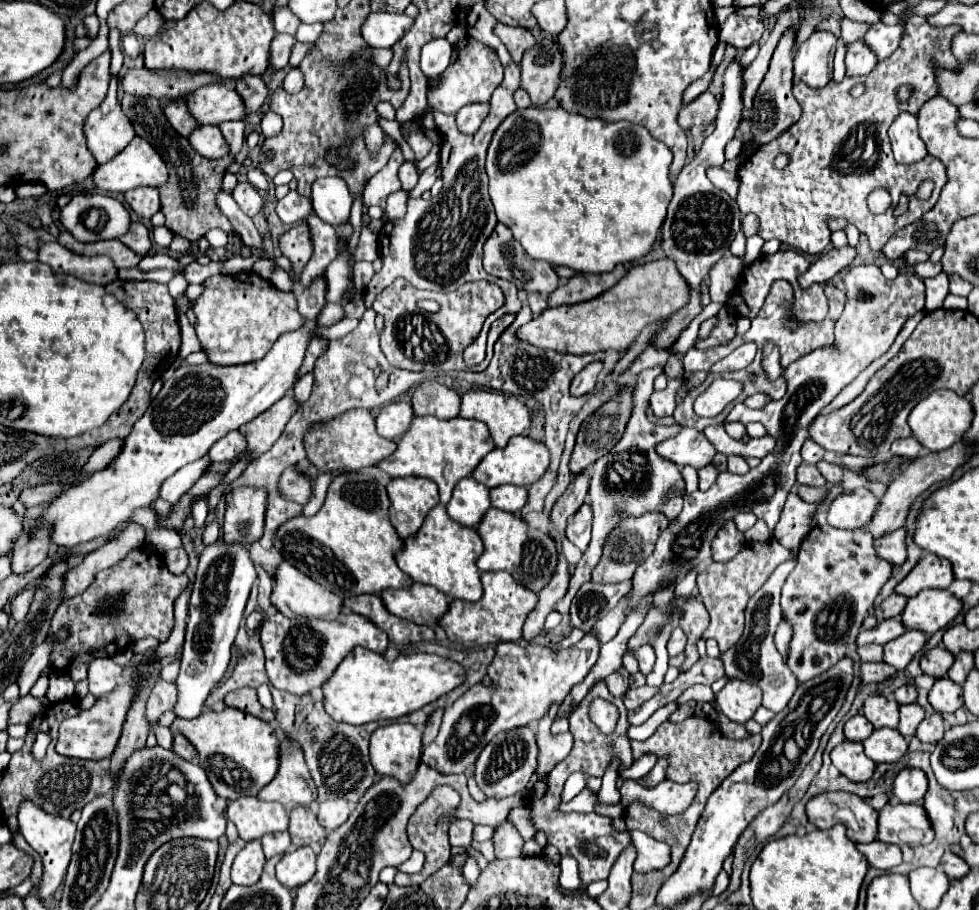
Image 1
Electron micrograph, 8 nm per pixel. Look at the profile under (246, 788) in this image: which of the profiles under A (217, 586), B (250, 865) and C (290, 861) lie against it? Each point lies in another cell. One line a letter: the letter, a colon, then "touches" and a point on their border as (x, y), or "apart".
A: touches (192, 718)
B: apart
C: apart

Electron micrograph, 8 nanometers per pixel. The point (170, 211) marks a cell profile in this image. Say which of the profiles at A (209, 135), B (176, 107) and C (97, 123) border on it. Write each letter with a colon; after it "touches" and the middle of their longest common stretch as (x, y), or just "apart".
A: touches (203, 155)
B: touches (170, 123)
C: touches (126, 116)

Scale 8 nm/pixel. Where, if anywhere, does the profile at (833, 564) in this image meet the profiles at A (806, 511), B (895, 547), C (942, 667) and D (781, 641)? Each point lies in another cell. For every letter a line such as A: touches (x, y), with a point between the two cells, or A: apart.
A: touches (805, 537)
B: touches (883, 557)
C: apart
D: touches (791, 637)

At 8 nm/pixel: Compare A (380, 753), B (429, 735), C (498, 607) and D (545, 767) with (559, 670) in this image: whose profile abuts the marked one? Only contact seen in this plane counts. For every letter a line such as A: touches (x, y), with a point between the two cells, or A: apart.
A: touches (421, 754)
B: touches (438, 730)
C: touches (508, 641)
D: touches (548, 710)

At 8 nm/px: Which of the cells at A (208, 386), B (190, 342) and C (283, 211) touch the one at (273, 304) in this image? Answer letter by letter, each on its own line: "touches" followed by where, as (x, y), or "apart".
A: touches (272, 344)
B: touches (198, 337)
C: apart

